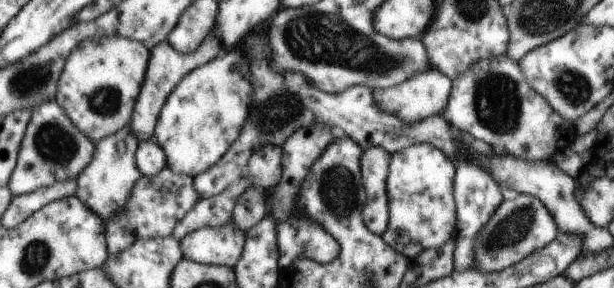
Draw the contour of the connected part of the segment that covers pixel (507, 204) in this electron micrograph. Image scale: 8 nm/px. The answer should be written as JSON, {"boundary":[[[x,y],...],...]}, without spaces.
{"boundary":[[[507,195],[494,211],[493,217],[474,237],[474,267],[484,272],[496,272],[515,266],[523,258],[553,242],[558,235],[553,213],[535,196]]]}

